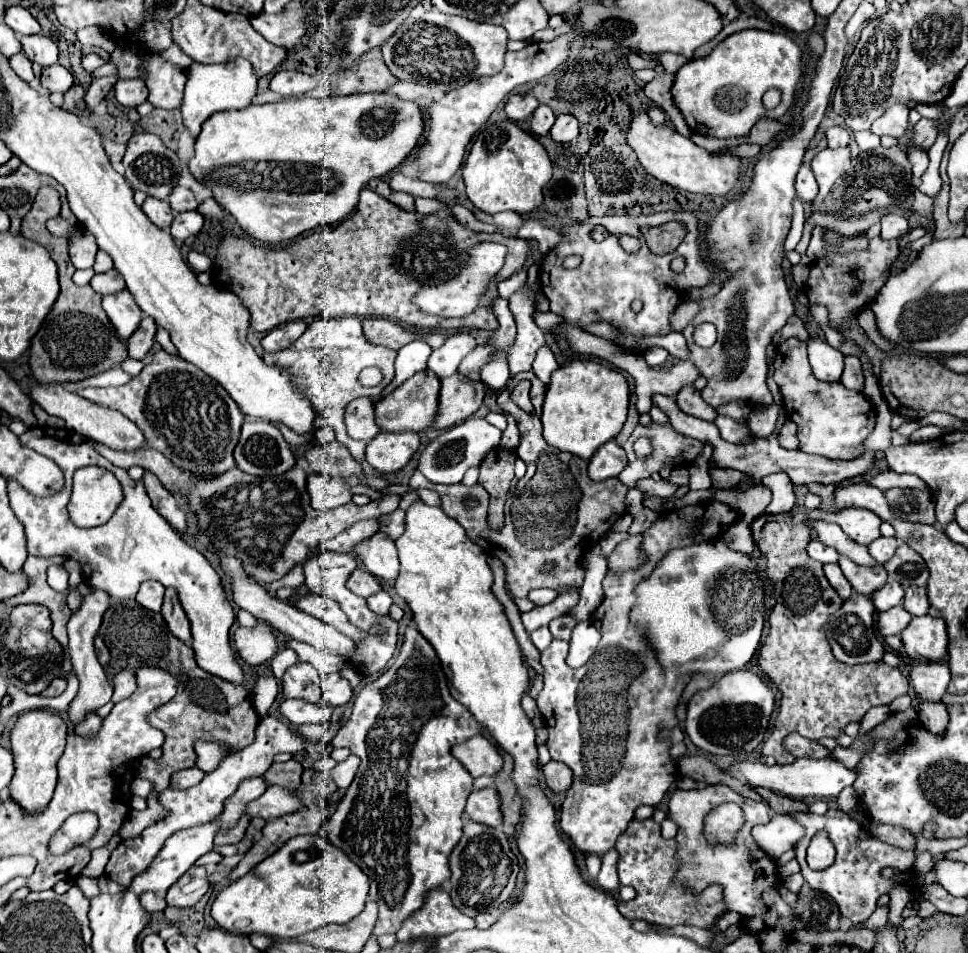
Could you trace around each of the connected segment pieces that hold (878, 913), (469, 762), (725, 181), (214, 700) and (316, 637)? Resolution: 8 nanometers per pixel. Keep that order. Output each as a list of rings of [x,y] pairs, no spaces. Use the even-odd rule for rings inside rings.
[[[888,905],[884,907],[877,907],[871,917],[865,922],[864,927],[873,930],[877,927],[882,927],[883,925],[886,925],[888,922],[888,913]]]
[[[477,735],[461,745],[455,745],[451,753],[465,765],[465,769],[473,777],[497,775],[503,767],[503,755],[499,753],[497,745],[483,735]]]
[[[635,113],[627,129],[627,145],[637,153],[639,163],[647,173],[655,175],[659,181],[691,191],[691,193],[711,193],[727,195],[739,177],[739,157],[713,157],[703,147],[697,147],[689,137],[679,135],[669,125],[655,125],[647,113]]]
[[[119,599],[105,611],[103,623],[99,627],[99,635],[103,637],[105,645],[109,647],[113,659],[123,659],[131,667],[139,667],[141,663],[145,663],[145,665],[171,669],[175,673],[175,677],[179,679],[179,691],[177,691],[175,699],[169,701],[167,705],[163,705],[161,709],[155,709],[155,713],[151,713],[151,717],[149,717],[149,723],[165,733],[163,747],[167,751],[163,751],[162,757],[157,761],[143,756],[137,759],[133,765],[135,775],[153,783],[153,793],[151,793],[151,797],[147,797],[147,809],[139,811],[139,813],[131,813],[127,817],[127,821],[123,823],[123,827],[119,829],[119,835],[123,839],[131,839],[131,837],[139,837],[139,833],[143,833],[143,829],[147,829],[147,825],[155,825],[155,821],[161,821],[163,817],[167,817],[167,809],[163,809],[163,805],[159,805],[157,797],[163,789],[167,789],[171,773],[195,765],[193,743],[197,739],[223,741],[231,753],[239,751],[255,739],[255,729],[257,729],[259,717],[257,717],[253,705],[249,703],[249,691],[245,687],[231,685],[231,683],[217,679],[197,667],[197,663],[193,659],[193,649],[189,645],[185,645],[183,641],[179,641],[169,631],[161,613],[153,613],[153,611],[141,607],[133,599]]]
[[[221,557],[221,565],[227,569],[227,573],[231,575],[231,583],[233,583],[233,599],[235,603],[241,607],[241,609],[247,609],[253,617],[257,617],[259,621],[265,621],[269,627],[277,629],[279,633],[291,637],[291,639],[297,639],[297,641],[303,641],[303,643],[309,643],[321,651],[327,651],[331,655],[341,655],[341,657],[349,657],[351,651],[353,651],[353,641],[349,637],[345,637],[343,633],[335,631],[331,625],[319,621],[317,617],[311,617],[299,609],[295,609],[293,605],[289,605],[287,601],[279,601],[271,595],[267,595],[267,591],[255,581],[251,579],[249,575],[243,573],[243,567],[239,563],[239,559],[235,557]]]

